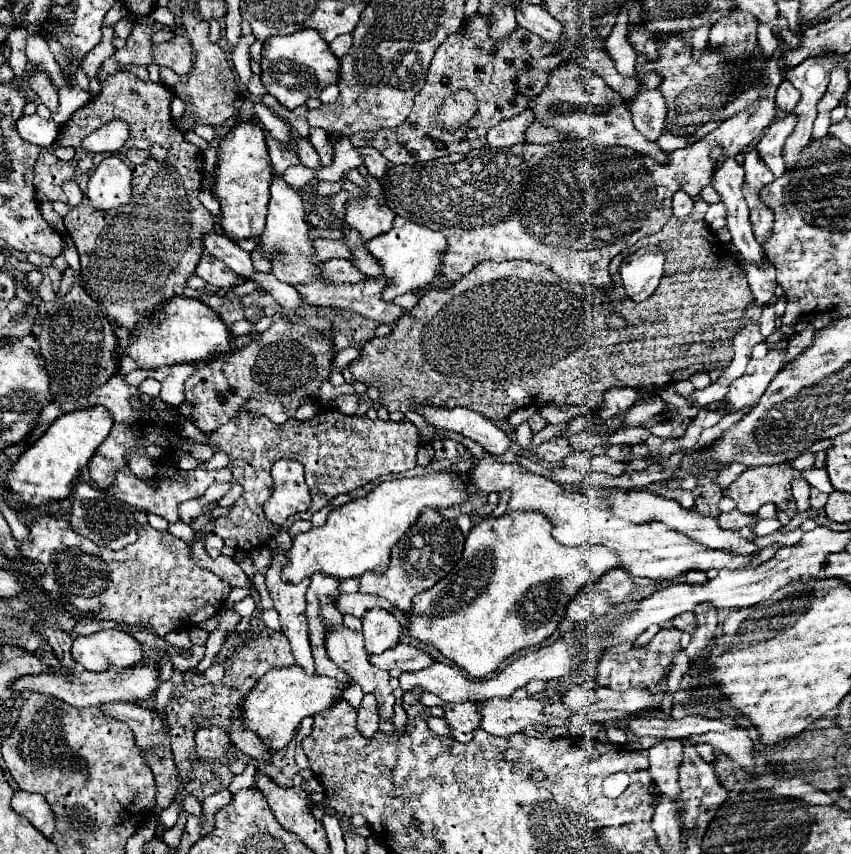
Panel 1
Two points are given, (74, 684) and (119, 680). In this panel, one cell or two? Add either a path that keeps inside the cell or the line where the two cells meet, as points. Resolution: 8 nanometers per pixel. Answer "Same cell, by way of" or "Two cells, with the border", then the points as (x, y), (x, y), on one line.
Same cell, by way of (97, 687)

